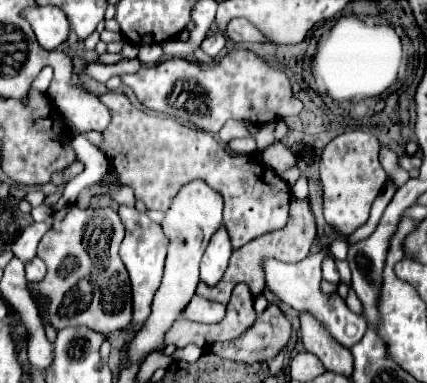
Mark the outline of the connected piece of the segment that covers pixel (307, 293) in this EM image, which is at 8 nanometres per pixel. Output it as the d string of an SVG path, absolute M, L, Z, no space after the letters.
M329 245L326 246L321 254L315 254L315 256L307 256L305 260L297 262L297 264L285 264L281 260L275 260L275 258L265 258L261 262L263 266L263 272L265 272L265 288L269 288L277 298L279 302L285 302L289 306L293 306L295 310L309 310L309 314L317 316L317 320L321 320L329 334L341 342L345 348L351 348L355 342L359 342L367 330L367 320L363 314L353 314L347 306L345 301L331 300L329 296L325 296L321 290L319 290L319 284L321 284L321 260L330 252Z

